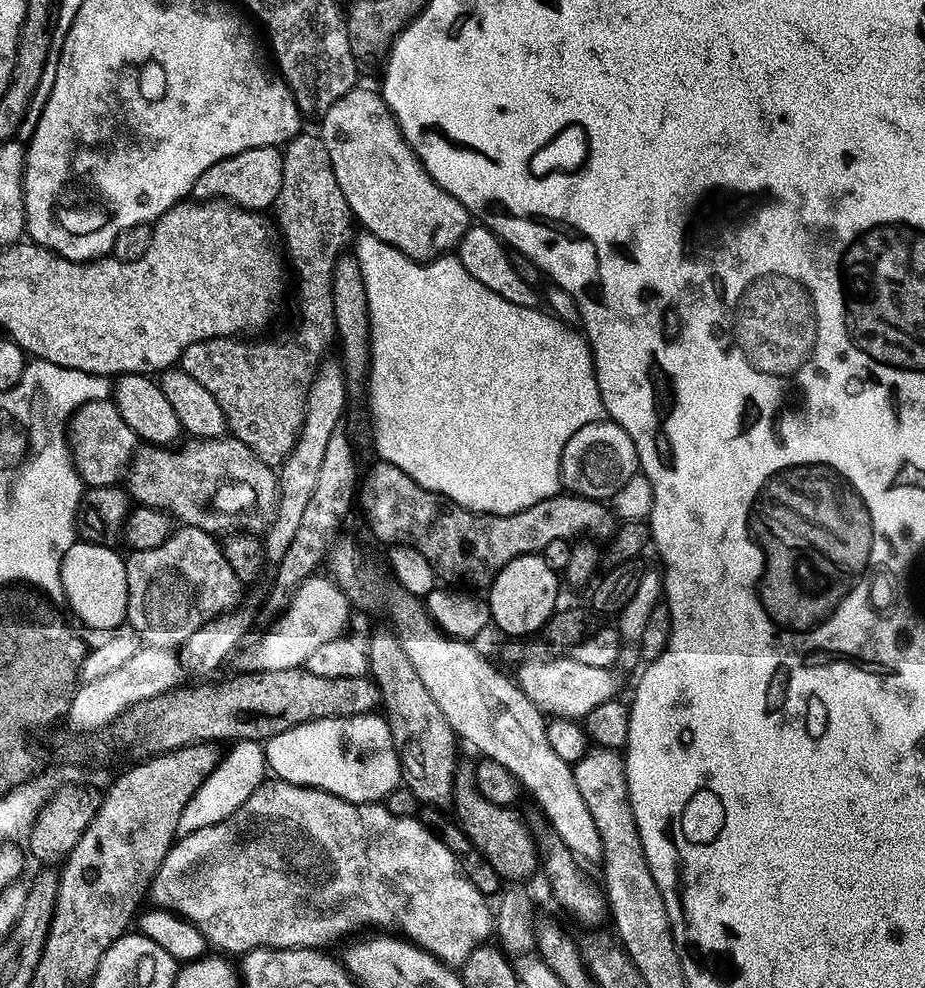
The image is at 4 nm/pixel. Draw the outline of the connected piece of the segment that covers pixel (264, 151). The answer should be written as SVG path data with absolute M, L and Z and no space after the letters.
M267 144L247 148L230 158L222 158L196 179L191 195L196 200L226 200L229 204L249 210L271 209L282 184L283 157L284 153L279 147Z

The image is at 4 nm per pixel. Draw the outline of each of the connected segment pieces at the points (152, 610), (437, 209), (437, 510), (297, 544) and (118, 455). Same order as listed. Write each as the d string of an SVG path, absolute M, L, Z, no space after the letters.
M180 526L162 542L148 551L129 551L126 566L126 586L128 587L128 614L126 624L140 632L143 643L148 646L178 646L192 632L199 630L217 613L235 609L240 596L242 581L234 574L230 562L226 562L223 547L216 544L217 537L211 532L197 528Z
M357 86L348 91L321 115L318 135L338 178L339 186L346 196L353 219L365 231L392 244L412 260L427 262L453 251L462 238L472 218L460 202L429 176L412 148L400 132L396 117L384 102L383 95L376 89Z
M376 463L364 480L364 512L368 515L368 524L372 527L373 534L380 540L392 540L388 542L400 542L406 538L407 543L428 559L437 577L444 582L455 582L460 586L472 586L468 584L488 586L498 574L498 570L506 566L506 562L522 554L543 553L545 551L543 548L550 547L555 540L572 540L575 536L586 535L587 532L593 532L598 539L607 541L618 528L615 515L601 501L587 500L585 496L571 494L557 494L542 502L534 502L534 506L526 510L518 510L505 516L493 512L471 512L468 508L445 500L443 496L431 492L429 488L423 488L398 466Z
M339 426L328 439L328 445L320 465L317 483L303 511L298 531L296 531L296 536L290 543L288 550L286 550L286 554L284 554L283 558L276 564L274 586L271 588L264 604L264 610L270 615L270 618L279 615L288 608L289 600L293 596L293 590L296 587L299 587L299 584L308 576L313 575L319 569L317 568L319 563L321 565L325 561L328 549L337 537L338 533L336 532L344 516L350 510L352 498L354 496L353 488L356 480L356 462L354 460L352 444L344 430L343 427Z
M111 399L88 400L81 408L72 413L66 425L68 450L72 464L80 475L81 481L88 488L106 488L117 483L116 480L125 475L128 465L138 447L138 437L126 422L122 422L122 414L118 414L115 403Z

